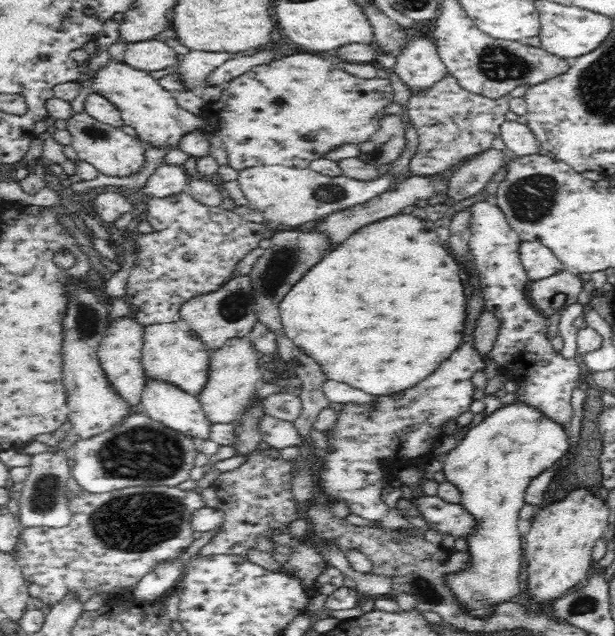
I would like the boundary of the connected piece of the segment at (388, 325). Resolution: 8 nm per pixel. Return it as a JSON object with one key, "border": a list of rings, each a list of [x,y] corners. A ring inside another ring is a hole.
{"border":[[[413,213],[393,214],[387,218],[367,224],[359,230],[355,230],[341,246],[325,254],[289,292],[281,299],[278,309],[280,310],[282,334],[293,340],[307,356],[317,360],[327,374],[329,380],[345,382],[353,388],[363,390],[367,394],[375,396],[391,396],[396,393],[412,389],[415,384],[423,382],[429,374],[433,374],[443,360],[447,360],[457,346],[463,340],[463,320],[465,320],[465,298],[463,298],[463,284],[457,276],[457,266],[453,262],[445,248],[439,243],[439,235],[435,231],[435,223],[427,218],[419,218]]]}

